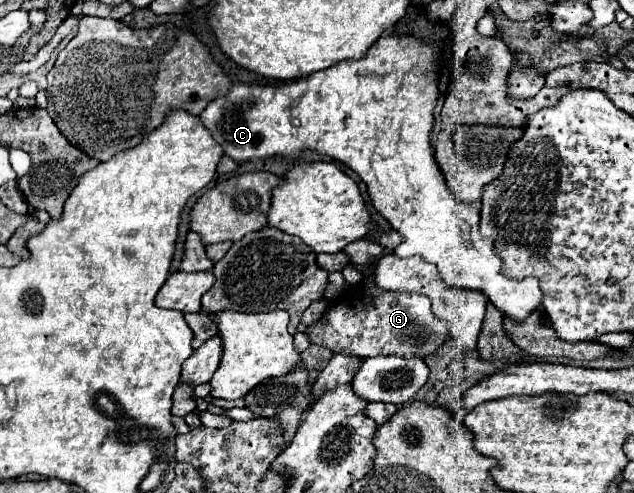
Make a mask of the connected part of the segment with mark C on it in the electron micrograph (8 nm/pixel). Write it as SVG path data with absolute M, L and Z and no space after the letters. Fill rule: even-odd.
M383 36L367 50L363 58L343 60L295 84L235 84L225 96L219 96L207 104L207 108L201 112L201 122L213 132L213 138L219 142L223 152L239 164L265 158L295 158L303 150L313 150L317 154L339 160L359 174L359 178L367 184L373 206L403 236L403 242L395 248L397 256L421 256L423 260L433 262L443 284L451 288L481 290L505 318L521 324L533 312L543 312L543 292L539 290L539 282L535 282L535 278L511 280L501 274L501 260L493 252L493 242L481 238L479 234L479 212L469 210L463 202L453 198L433 158L429 136L435 122L433 110L439 96L435 84L435 58L435 46L421 44L409 36Z

